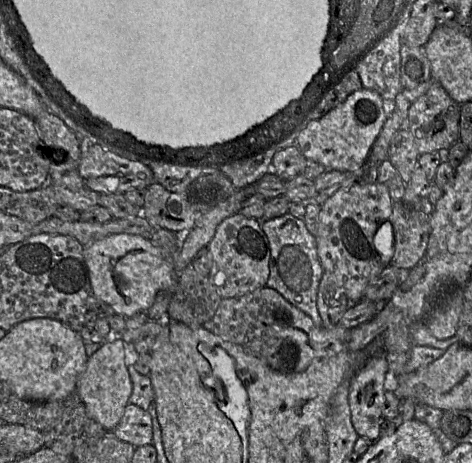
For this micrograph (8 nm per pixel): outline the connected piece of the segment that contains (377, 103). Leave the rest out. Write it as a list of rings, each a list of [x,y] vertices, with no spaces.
[[[362,88],[329,111],[320,119],[310,122],[299,134],[297,148],[306,159],[321,164],[326,170],[358,172],[367,161],[371,148],[389,115],[389,104],[375,91]]]

